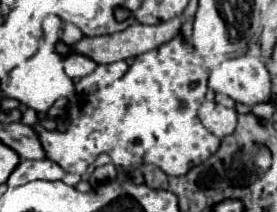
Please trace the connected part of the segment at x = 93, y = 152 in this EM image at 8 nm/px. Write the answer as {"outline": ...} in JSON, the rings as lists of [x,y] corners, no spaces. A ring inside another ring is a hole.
{"outline":[[[178,35],[136,57],[122,79],[98,91],[98,97],[88,99],[80,117],[66,131],[46,131],[42,125],[34,125],[34,129],[42,139],[46,157],[56,161],[64,171],[82,175],[100,153],[110,151],[114,165],[152,163],[164,173],[178,177],[206,161],[220,147],[220,139],[206,131],[198,119],[206,81],[208,71],[202,67],[202,59]],[[192,83],[196,85],[192,87]]]}

